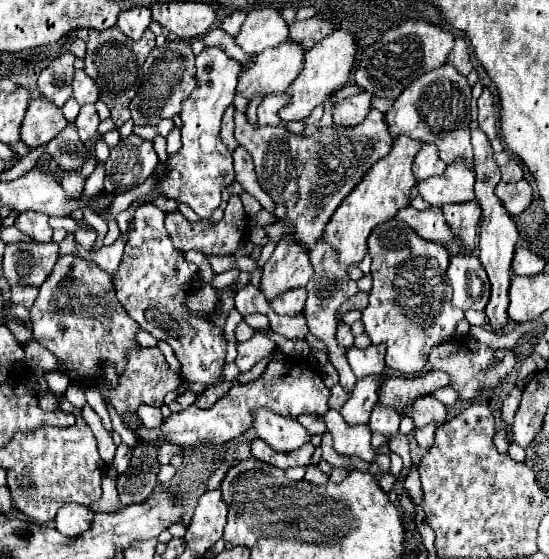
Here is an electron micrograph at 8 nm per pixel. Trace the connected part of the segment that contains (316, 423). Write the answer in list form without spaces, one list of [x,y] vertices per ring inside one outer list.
[[[302,415],[302,417],[298,417],[298,421],[312,433],[312,435],[324,435],[324,431],[326,431],[326,425],[324,425],[324,419],[322,417],[318,417],[318,415]]]

